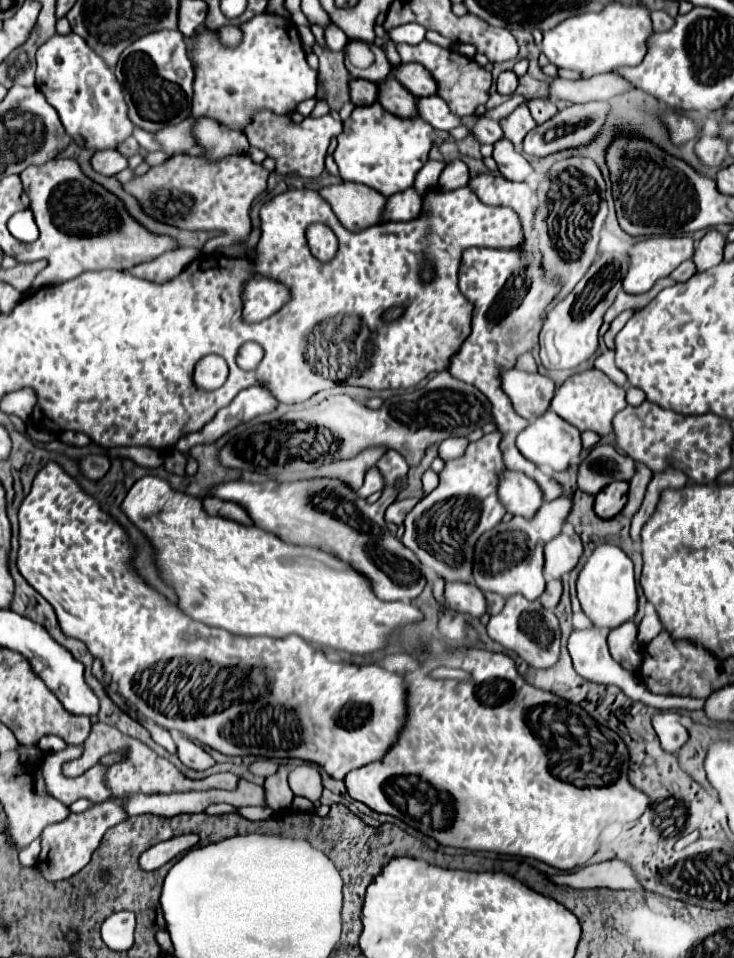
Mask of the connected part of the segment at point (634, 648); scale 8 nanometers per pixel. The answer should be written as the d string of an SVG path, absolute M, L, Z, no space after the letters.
M627 621L615 631L611 631L607 641L613 659L617 659L617 663L621 663L623 669L631 673L639 671L639 659L643 659L643 655L639 655L641 647L637 643L637 627L633 621Z

